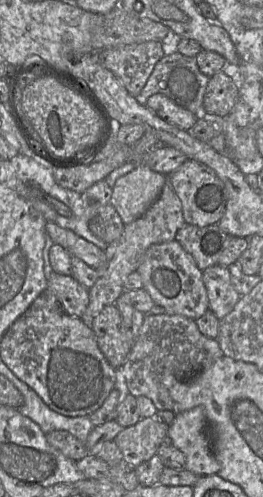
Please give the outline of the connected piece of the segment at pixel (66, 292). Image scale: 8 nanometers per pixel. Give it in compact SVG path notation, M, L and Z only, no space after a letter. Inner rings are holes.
M52 272L47 282L67 314L82 317L89 304L89 289L80 284L72 275Z

